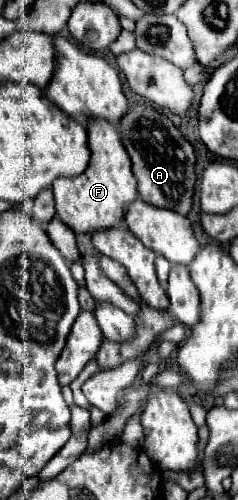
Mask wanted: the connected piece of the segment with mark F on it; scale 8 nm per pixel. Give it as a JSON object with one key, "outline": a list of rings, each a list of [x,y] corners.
{"outline":[[[87,117],[85,127],[89,143],[87,147],[91,149],[87,169],[77,177],[59,177],[51,185],[55,197],[55,213],[75,233],[93,233],[97,229],[113,227],[119,219],[123,219],[125,207],[139,197],[137,181],[131,173],[131,161],[119,141],[115,123]]]}

